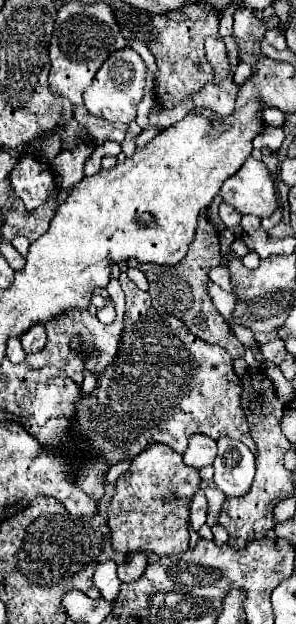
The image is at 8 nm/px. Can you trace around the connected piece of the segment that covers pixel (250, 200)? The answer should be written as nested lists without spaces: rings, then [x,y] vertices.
[[[247,158],[239,172],[223,184],[221,198],[241,214],[255,214],[259,218],[271,216],[279,206],[271,172],[263,160],[255,158]]]

